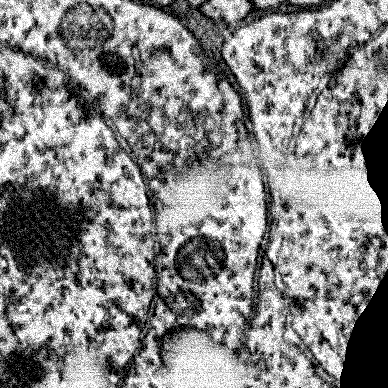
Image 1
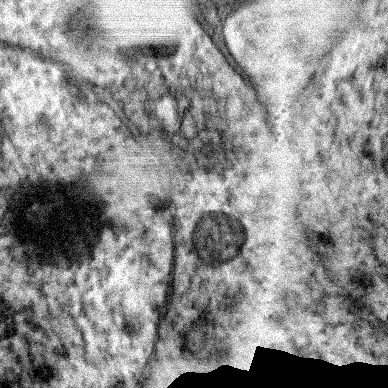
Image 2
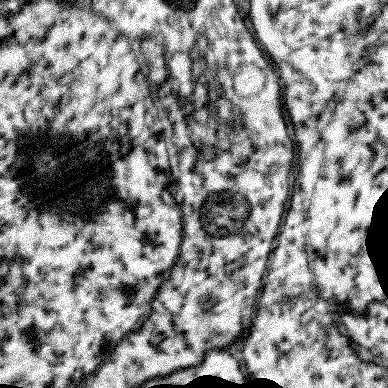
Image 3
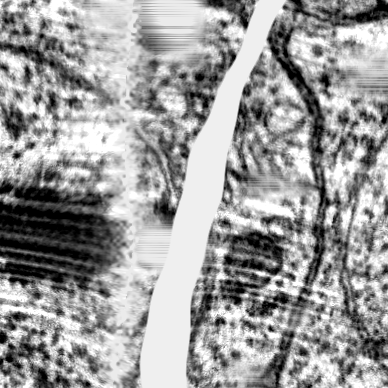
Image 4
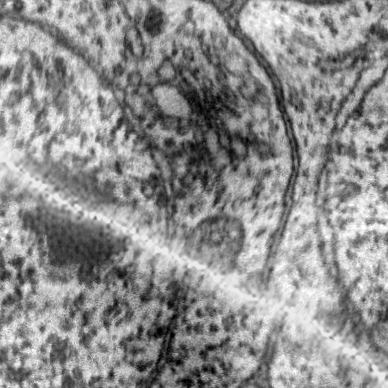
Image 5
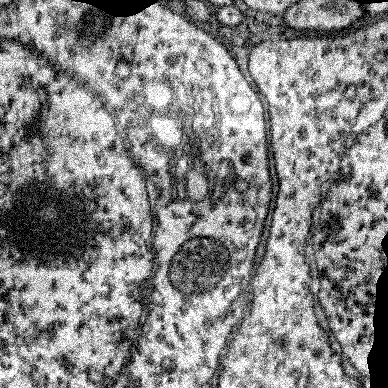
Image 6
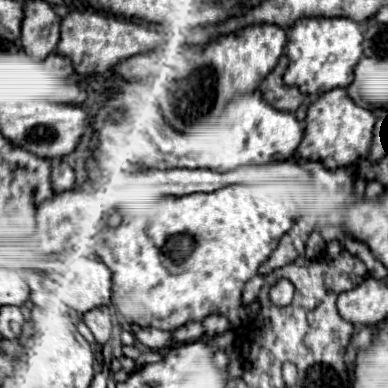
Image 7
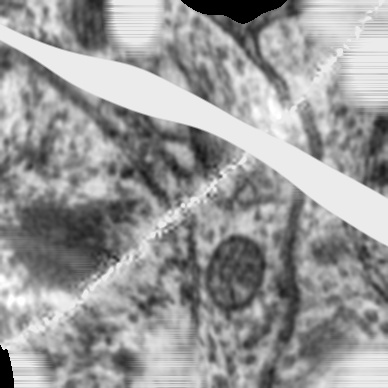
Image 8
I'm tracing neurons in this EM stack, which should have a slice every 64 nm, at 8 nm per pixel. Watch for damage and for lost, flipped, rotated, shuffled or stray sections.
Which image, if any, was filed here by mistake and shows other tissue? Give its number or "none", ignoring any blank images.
7

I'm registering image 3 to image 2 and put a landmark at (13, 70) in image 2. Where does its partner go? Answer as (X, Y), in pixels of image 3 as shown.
(61, 23)

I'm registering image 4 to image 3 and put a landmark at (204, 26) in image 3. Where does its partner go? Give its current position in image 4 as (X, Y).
(213, 62)

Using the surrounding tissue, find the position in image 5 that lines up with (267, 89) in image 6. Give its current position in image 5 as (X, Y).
(261, 47)

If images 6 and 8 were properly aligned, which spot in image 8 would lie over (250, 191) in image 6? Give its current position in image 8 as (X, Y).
(279, 184)

